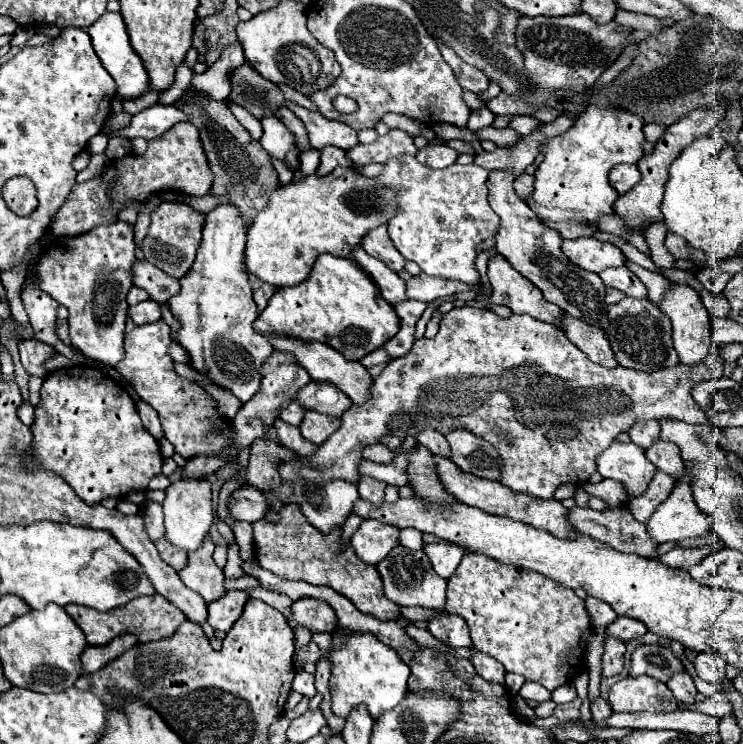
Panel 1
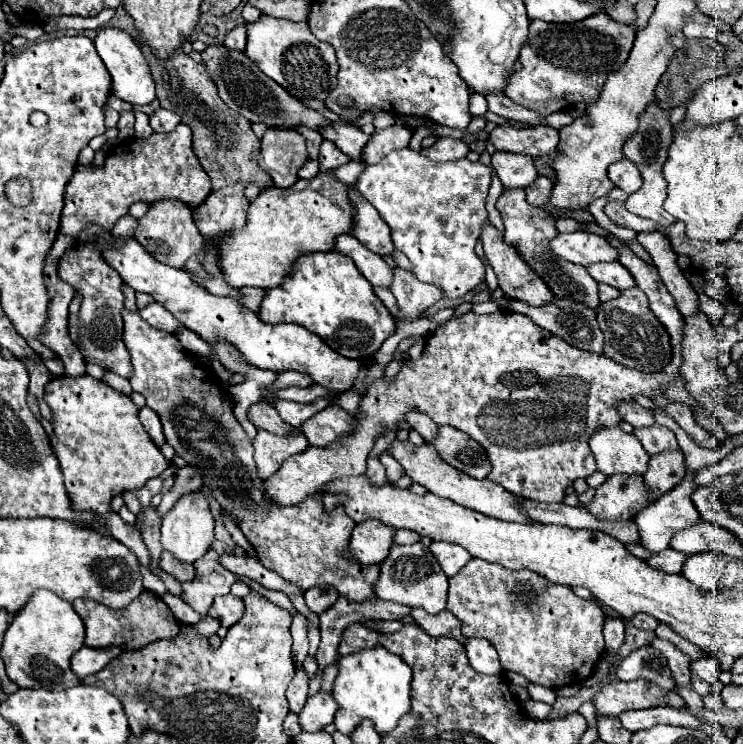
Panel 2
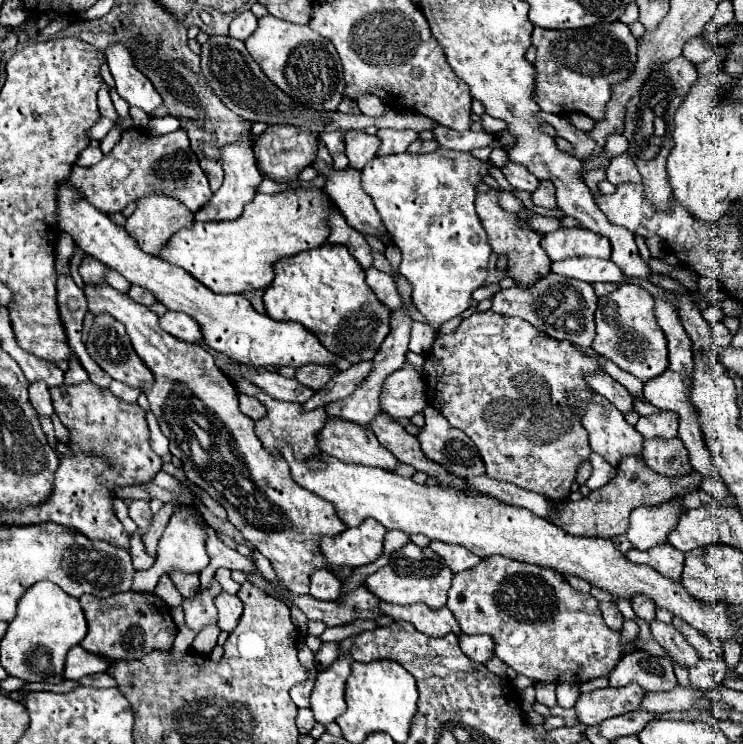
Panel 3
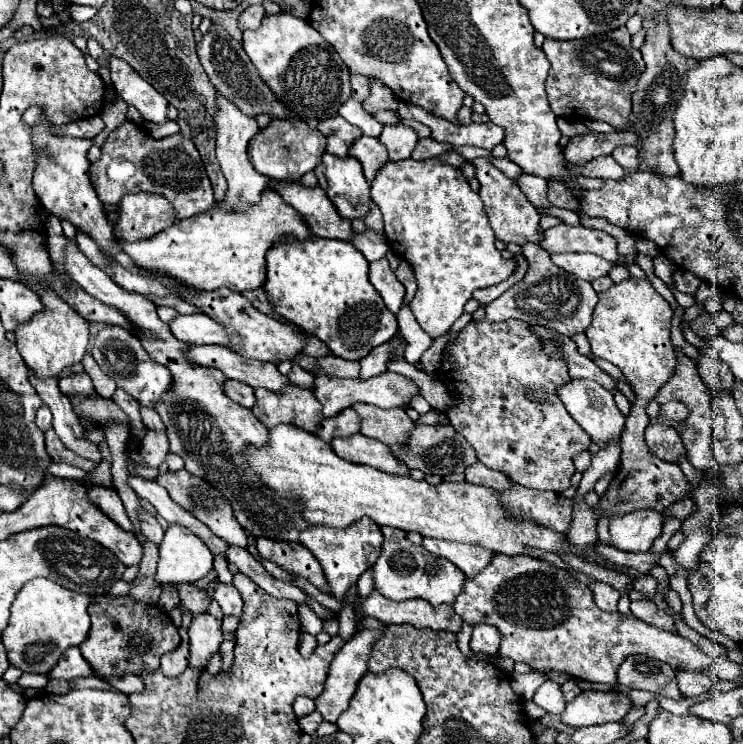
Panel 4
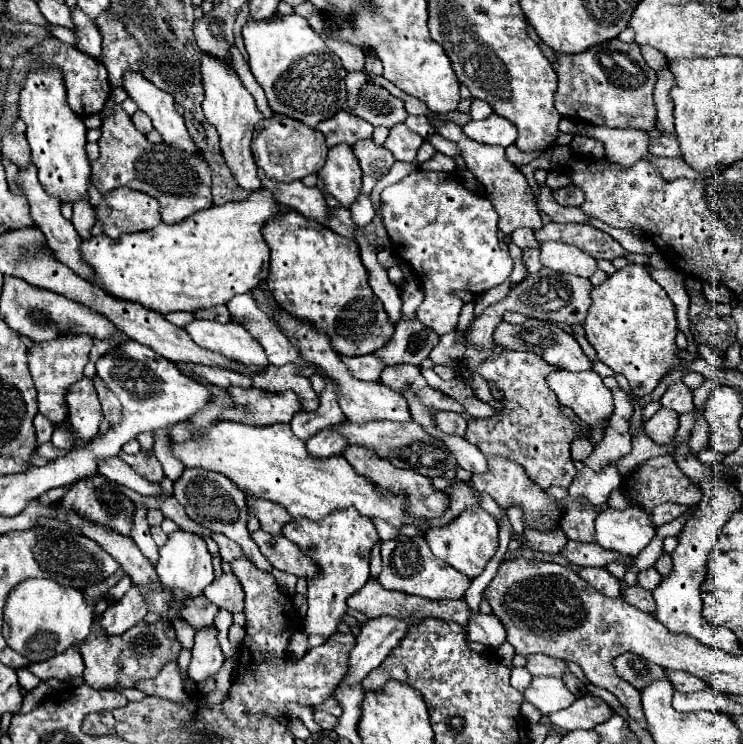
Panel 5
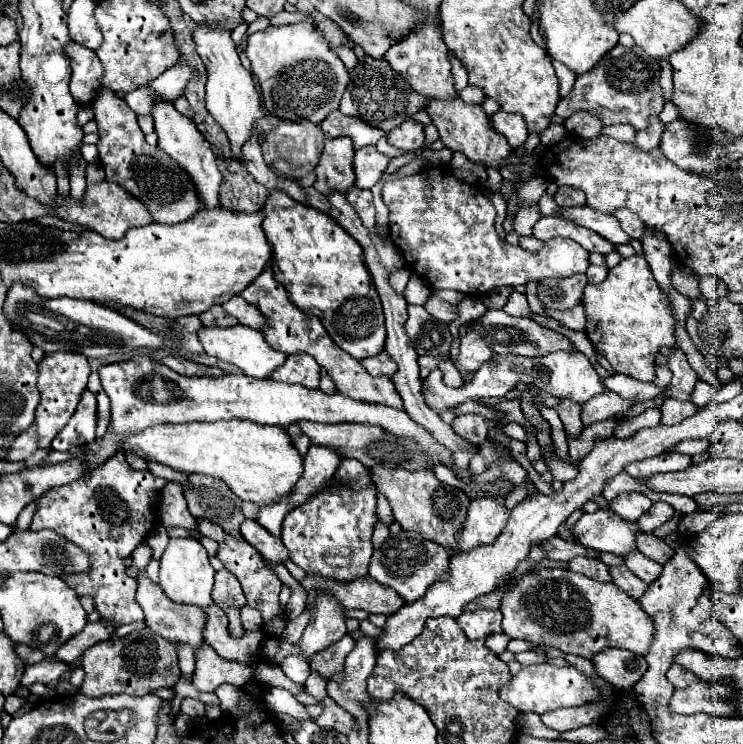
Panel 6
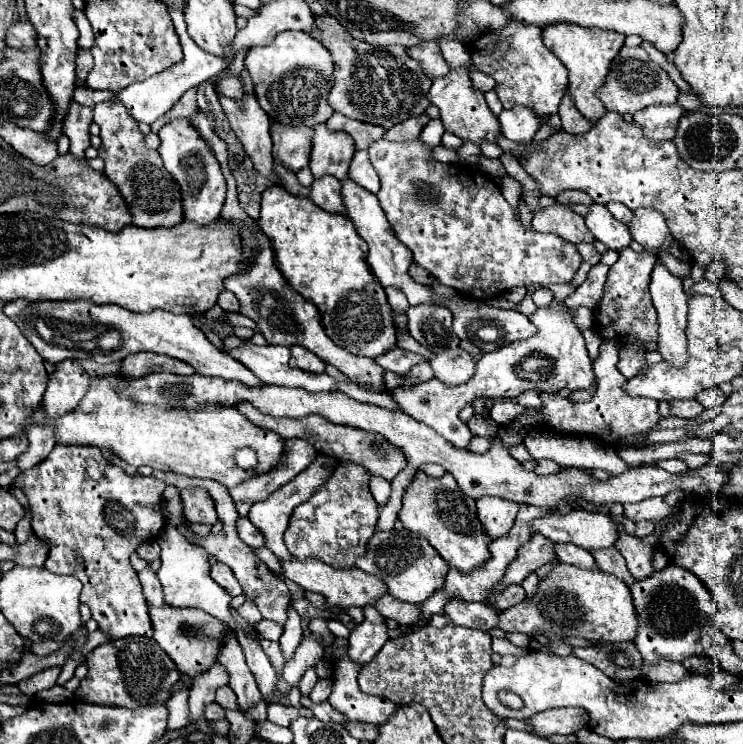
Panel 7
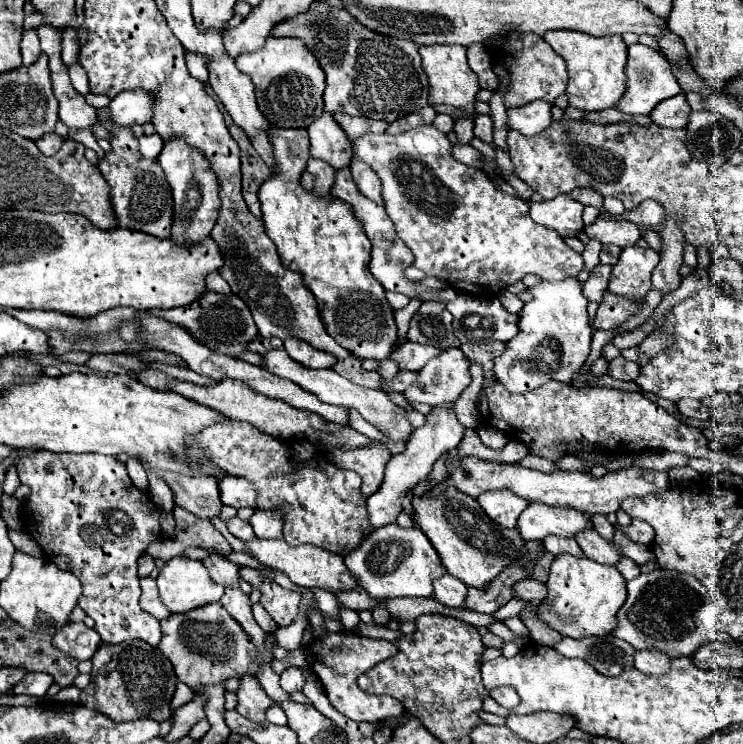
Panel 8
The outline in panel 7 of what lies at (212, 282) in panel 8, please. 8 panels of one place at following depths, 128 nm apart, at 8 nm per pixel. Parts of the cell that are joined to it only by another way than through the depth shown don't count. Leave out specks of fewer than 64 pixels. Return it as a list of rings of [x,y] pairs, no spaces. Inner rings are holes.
[[[222,290],[222,292],[220,292],[218,304],[220,304],[224,310],[228,310],[228,312],[238,312],[238,310],[240,310],[240,304],[238,304],[236,296],[234,296],[232,292],[228,292],[228,290]]]

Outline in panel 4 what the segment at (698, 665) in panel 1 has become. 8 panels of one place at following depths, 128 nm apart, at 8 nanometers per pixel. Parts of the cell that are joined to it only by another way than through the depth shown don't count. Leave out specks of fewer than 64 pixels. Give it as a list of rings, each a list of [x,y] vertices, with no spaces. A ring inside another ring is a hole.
[[[706,670],[706,672],[678,672],[678,688],[684,696],[700,696],[712,690],[716,678]]]

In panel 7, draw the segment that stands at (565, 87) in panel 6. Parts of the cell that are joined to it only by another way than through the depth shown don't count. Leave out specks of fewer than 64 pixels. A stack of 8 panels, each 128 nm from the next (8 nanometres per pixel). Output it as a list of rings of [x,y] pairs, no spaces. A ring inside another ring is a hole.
[[[568,94],[564,96],[558,114],[560,114],[560,120],[562,120],[562,128],[570,134],[584,134],[594,126],[592,120],[584,120],[584,116],[580,116],[580,112],[576,110],[576,106],[568,98]]]

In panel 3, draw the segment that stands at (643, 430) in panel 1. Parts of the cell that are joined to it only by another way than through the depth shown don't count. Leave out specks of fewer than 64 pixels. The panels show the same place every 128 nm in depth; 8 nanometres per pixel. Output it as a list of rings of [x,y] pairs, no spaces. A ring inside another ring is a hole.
[[[604,370],[592,372],[592,376],[588,376],[588,384],[596,392],[600,392],[608,402],[612,402],[620,412],[630,412],[632,410],[632,400],[634,398],[630,396],[630,392],[620,382],[616,382],[610,374],[606,374]]]

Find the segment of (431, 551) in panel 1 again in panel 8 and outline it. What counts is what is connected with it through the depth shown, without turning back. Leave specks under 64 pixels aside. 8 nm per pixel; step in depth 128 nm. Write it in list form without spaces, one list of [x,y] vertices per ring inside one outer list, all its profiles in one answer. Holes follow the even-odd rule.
[[[496,490],[496,492],[484,492],[478,498],[478,504],[484,508],[484,512],[500,526],[514,528],[518,516],[528,506],[528,502],[514,492],[508,490]]]

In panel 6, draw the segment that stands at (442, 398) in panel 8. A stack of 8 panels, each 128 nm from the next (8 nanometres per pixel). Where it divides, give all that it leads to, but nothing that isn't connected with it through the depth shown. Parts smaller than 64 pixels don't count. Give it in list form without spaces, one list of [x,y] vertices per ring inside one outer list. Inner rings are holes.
[[[464,334],[460,340],[460,354],[454,360],[454,366],[458,372],[476,372],[490,356],[492,350],[478,334]]]

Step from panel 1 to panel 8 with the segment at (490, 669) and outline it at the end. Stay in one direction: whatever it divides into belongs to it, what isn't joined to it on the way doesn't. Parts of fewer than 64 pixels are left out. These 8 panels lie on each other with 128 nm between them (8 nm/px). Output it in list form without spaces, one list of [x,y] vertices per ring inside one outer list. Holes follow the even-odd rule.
[[[444,574],[442,578],[434,580],[434,598],[450,608],[464,608],[466,586],[458,578]]]

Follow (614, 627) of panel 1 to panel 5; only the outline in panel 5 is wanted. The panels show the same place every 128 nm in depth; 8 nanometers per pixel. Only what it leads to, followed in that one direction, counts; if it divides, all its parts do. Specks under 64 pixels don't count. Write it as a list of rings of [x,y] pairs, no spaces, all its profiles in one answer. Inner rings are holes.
[[[646,568],[646,570],[640,570],[638,572],[638,584],[642,588],[648,588],[648,590],[654,590],[658,584],[660,584],[662,576],[658,574],[656,568]]]

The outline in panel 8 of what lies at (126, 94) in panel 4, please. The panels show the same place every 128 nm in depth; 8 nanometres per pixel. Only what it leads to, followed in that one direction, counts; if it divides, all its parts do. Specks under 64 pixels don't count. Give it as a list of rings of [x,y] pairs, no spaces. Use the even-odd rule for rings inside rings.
[[[178,138],[164,144],[164,150],[158,156],[158,162],[166,174],[166,180],[172,188],[172,198],[174,198],[174,222],[172,222],[170,240],[182,246],[202,244],[210,236],[210,230],[216,224],[216,216],[218,216],[220,200],[218,200],[216,174],[210,170],[210,164],[200,150],[186,146]]]

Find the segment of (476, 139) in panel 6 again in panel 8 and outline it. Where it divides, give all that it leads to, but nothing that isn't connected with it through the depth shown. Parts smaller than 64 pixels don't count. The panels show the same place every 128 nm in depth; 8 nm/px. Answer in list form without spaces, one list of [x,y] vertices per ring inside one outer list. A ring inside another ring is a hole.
[[[440,44],[440,46],[420,46],[422,68],[430,80],[430,104],[452,104],[456,108],[464,108],[474,114],[474,100],[478,88],[478,76],[468,66],[466,48],[456,44]]]

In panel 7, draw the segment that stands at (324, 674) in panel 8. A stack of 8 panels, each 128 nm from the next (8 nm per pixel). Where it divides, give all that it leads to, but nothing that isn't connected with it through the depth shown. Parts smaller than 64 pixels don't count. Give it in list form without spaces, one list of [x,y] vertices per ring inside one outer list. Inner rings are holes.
[[[348,654],[332,662],[332,694],[328,702],[342,712],[348,720],[370,722],[382,726],[396,712],[396,704],[386,698],[368,696],[358,688],[356,676],[362,666],[358,666]]]

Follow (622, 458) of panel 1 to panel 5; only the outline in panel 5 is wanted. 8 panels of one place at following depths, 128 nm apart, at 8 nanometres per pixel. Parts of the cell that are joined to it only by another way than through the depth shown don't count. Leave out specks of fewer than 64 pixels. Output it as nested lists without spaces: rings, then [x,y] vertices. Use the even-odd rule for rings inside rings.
[[[556,368],[548,376],[548,384],[560,404],[572,408],[590,428],[598,426],[614,410],[612,392],[602,384],[602,378],[594,370],[568,372]]]

